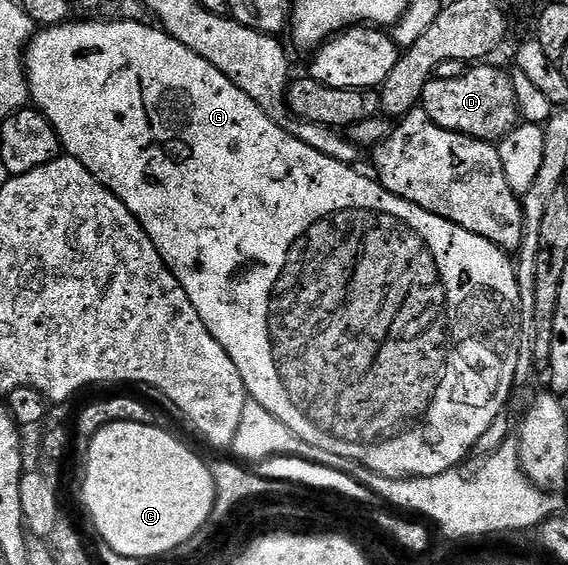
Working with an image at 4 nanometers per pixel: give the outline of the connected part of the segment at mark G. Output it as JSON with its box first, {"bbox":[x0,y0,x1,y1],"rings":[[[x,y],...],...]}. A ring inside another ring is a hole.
{"bbox":[25,20,522,477],"rings":[[[68,20],[62,25],[48,25],[40,28],[28,41],[25,68],[27,71],[27,92],[30,100],[33,102],[34,108],[43,113],[45,119],[49,119],[49,123],[53,123],[59,136],[62,152],[66,156],[77,159],[77,163],[84,165],[103,186],[116,193],[121,199],[121,203],[125,203],[125,207],[129,207],[129,211],[137,219],[137,223],[141,223],[145,235],[149,235],[153,247],[157,247],[157,255],[161,255],[161,259],[167,264],[167,270],[179,280],[185,295],[189,295],[189,303],[193,303],[193,307],[197,307],[197,315],[201,315],[201,323],[205,323],[205,327],[209,327],[209,335],[213,335],[213,339],[217,339],[217,343],[221,343],[221,347],[225,347],[229,359],[233,359],[233,363],[247,388],[248,398],[261,403],[261,407],[265,407],[265,411],[269,411],[269,415],[281,419],[281,423],[285,423],[285,427],[289,427],[289,431],[293,431],[293,435],[305,439],[305,443],[309,443],[313,447],[321,447],[321,451],[329,451],[329,455],[341,455],[345,459],[361,463],[371,472],[380,473],[383,477],[436,477],[442,473],[450,473],[459,467],[459,464],[466,459],[467,452],[469,455],[481,435],[489,430],[489,425],[507,409],[505,408],[507,400],[510,399],[511,389],[513,390],[515,385],[514,372],[517,368],[522,319],[519,314],[519,288],[517,287],[517,279],[513,275],[512,262],[505,259],[504,254],[497,251],[496,246],[492,245],[489,239],[472,237],[469,231],[465,231],[465,227],[457,227],[453,223],[385,191],[378,180],[372,179],[370,176],[367,178],[365,174],[358,173],[358,168],[343,165],[337,159],[329,159],[325,155],[321,155],[321,151],[313,151],[313,147],[301,143],[301,139],[289,135],[281,126],[273,123],[273,119],[269,119],[269,115],[265,115],[265,111],[261,111],[261,107],[257,107],[257,103],[253,103],[253,99],[249,99],[249,95],[245,95],[245,91],[241,91],[241,87],[237,87],[229,79],[225,79],[225,75],[221,75],[221,71],[217,71],[217,67],[213,67],[213,63],[204,63],[201,55],[189,51],[189,47],[177,43],[177,39],[173,39],[154,24],[142,21],[75,20]]]}

